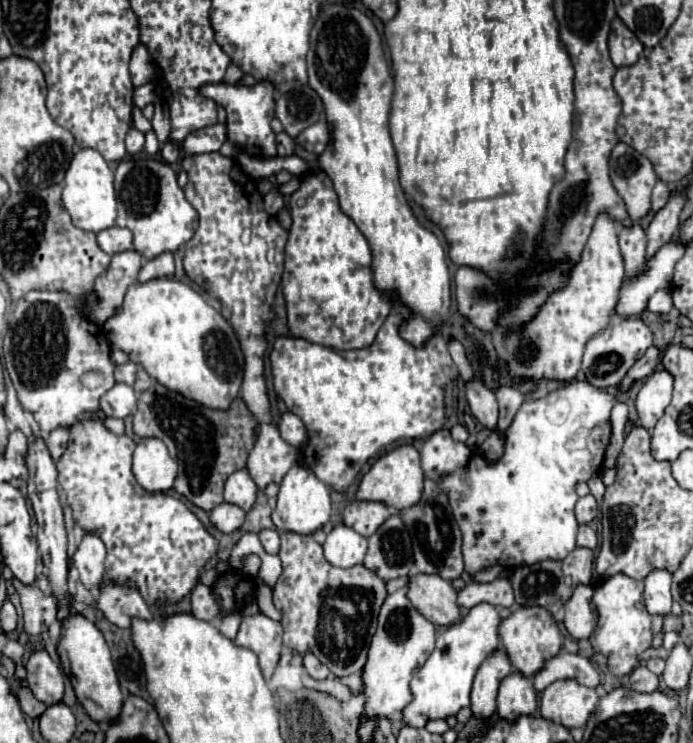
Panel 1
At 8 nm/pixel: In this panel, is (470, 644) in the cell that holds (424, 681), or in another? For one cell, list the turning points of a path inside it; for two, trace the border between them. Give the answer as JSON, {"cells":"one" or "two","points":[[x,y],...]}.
{"cells":"one","points":[[452,667]]}

